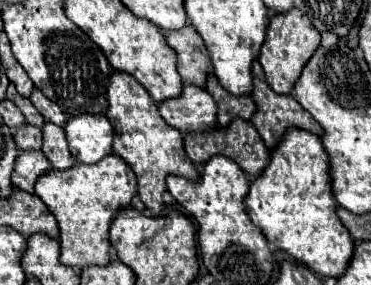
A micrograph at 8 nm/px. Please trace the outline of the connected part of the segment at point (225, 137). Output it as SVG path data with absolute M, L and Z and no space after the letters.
M235 118L229 128L217 128L217 130L209 130L209 132L201 132L201 134L185 134L185 152L191 158L191 162L195 162L195 164L205 164L213 156L227 156L227 158L235 160L239 164L239 168L243 172L247 172L249 176L261 176L271 158L265 142L261 140L255 126L241 118Z

